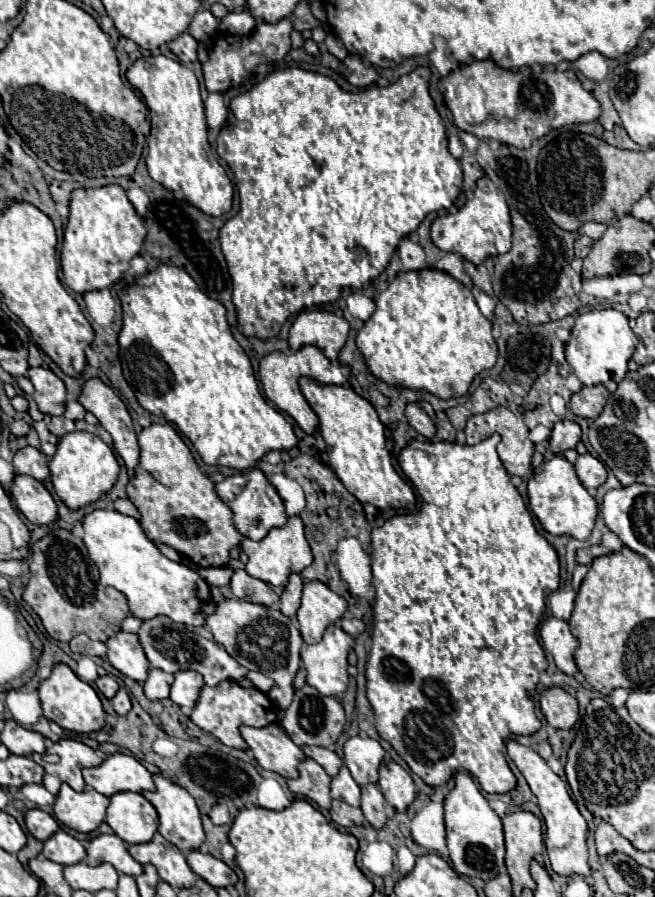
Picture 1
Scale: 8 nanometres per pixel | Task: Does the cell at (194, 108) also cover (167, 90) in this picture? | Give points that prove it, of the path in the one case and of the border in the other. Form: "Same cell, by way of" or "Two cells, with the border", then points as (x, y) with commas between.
Same cell, by way of (181, 99)

